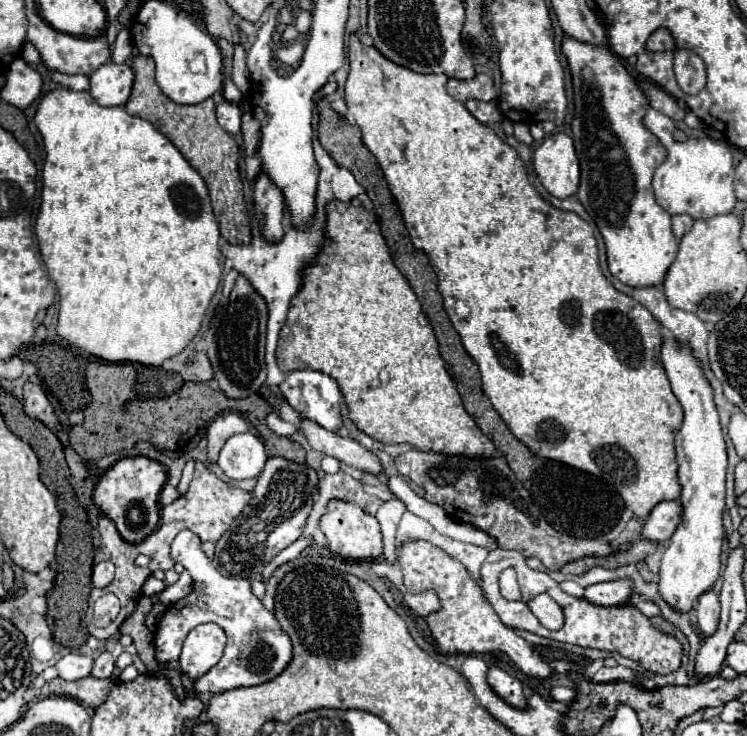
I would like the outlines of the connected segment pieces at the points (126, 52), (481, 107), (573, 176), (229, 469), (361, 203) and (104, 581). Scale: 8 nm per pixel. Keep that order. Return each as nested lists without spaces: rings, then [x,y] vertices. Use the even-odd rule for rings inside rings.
[[[121,30],[117,34],[117,40],[113,44],[113,52],[111,52],[111,62],[115,64],[123,64],[133,52],[133,38],[129,30]]]
[[[467,100],[465,102],[467,110],[483,124],[493,124],[493,122],[501,122],[503,116],[497,108],[497,102],[477,102],[477,100]]]
[[[567,134],[547,136],[533,154],[533,168],[547,192],[557,198],[569,198],[579,188],[579,160]]]
[[[233,434],[221,448],[217,464],[231,480],[255,478],[267,462],[263,442],[253,434]]]
[[[365,192],[351,202],[333,200],[327,204],[327,242],[313,266],[305,270],[303,286],[291,300],[287,322],[279,334],[277,362],[283,372],[311,368],[335,378],[353,424],[383,444],[407,442],[417,450],[449,456],[495,456],[495,444],[463,408],[457,384],[451,380],[445,360],[439,356],[433,328],[409,282],[395,268],[373,204]],[[381,368],[387,368],[391,374],[387,384],[379,380]]]
[[[105,560],[105,562],[95,564],[95,566],[93,566],[93,586],[95,586],[95,588],[105,588],[105,586],[113,580],[113,574],[115,574],[113,562]]]

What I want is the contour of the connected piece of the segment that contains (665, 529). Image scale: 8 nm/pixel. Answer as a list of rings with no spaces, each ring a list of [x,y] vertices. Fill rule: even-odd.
[[[677,500],[659,502],[647,516],[641,528],[641,536],[651,542],[663,544],[671,538],[671,534],[679,526],[679,518],[681,518],[681,506]]]

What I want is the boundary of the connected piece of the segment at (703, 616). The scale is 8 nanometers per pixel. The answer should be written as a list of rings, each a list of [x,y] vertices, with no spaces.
[[[707,590],[697,600],[697,618],[703,636],[711,636],[719,624],[719,596],[713,590]]]

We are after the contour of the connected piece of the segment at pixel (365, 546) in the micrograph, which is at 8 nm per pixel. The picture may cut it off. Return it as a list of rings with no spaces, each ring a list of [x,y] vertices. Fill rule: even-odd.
[[[329,500],[327,512],[319,520],[319,528],[327,536],[327,548],[347,560],[375,560],[377,554],[383,554],[383,536],[379,520],[353,502]]]

